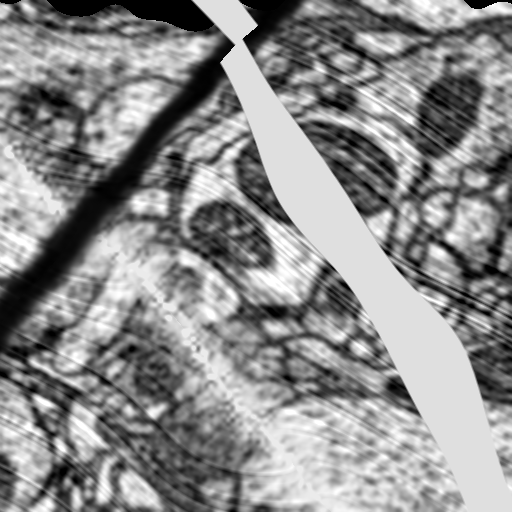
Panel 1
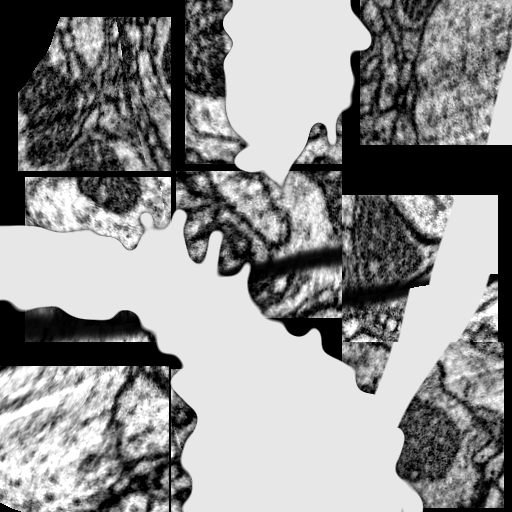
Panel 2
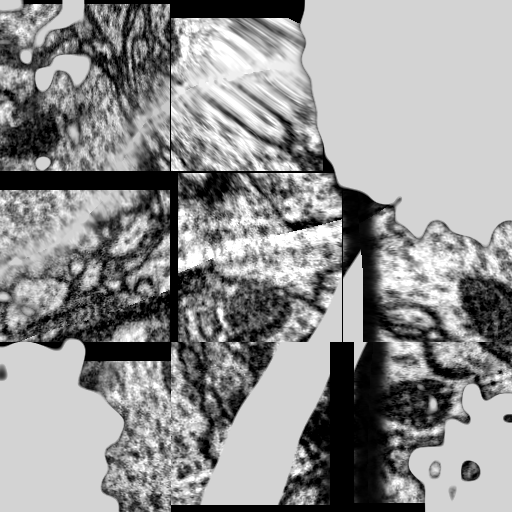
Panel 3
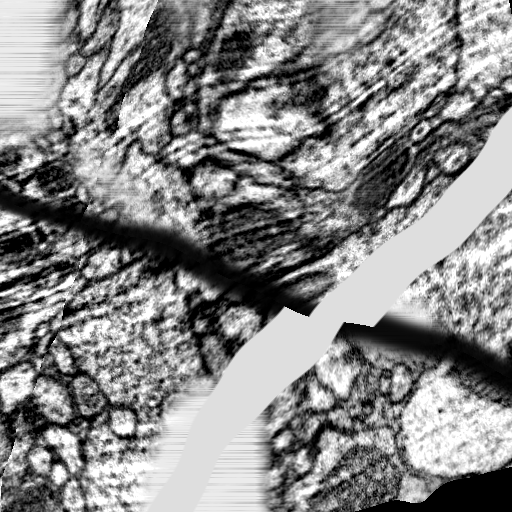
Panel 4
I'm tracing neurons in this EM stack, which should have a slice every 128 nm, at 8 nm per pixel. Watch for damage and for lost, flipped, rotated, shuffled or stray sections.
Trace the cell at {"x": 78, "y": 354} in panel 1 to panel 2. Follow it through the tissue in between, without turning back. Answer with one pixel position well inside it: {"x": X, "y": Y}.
{"x": 238, "y": 185}

